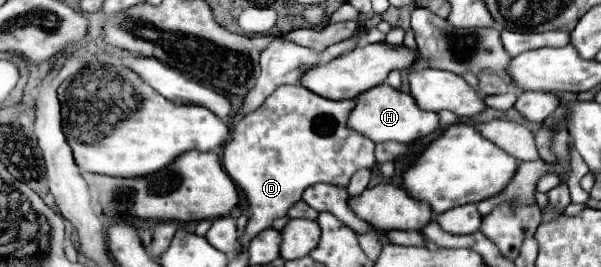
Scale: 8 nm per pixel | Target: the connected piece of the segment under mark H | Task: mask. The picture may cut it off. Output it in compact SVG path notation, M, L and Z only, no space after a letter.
M387 84L375 86L373 90L361 94L359 104L355 106L355 110L349 116L349 128L361 132L363 136L367 136L369 140L377 142L401 142L401 144L413 144L415 140L421 140L429 134L433 134L437 130L437 122L439 122L439 114L435 112L427 112L421 110L417 106L417 102L413 102L411 94L403 94L393 90Z

